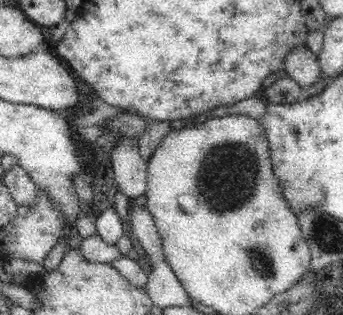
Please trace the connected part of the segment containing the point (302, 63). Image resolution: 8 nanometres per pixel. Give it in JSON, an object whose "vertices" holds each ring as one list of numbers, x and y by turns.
{"vertices":[[307,46,293,48,284,65,287,76,300,87,312,88,322,79,318,57]]}

